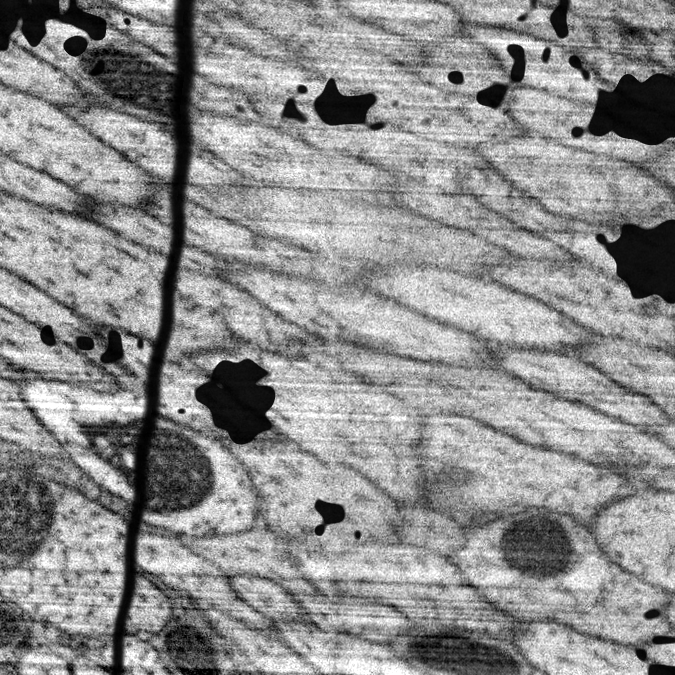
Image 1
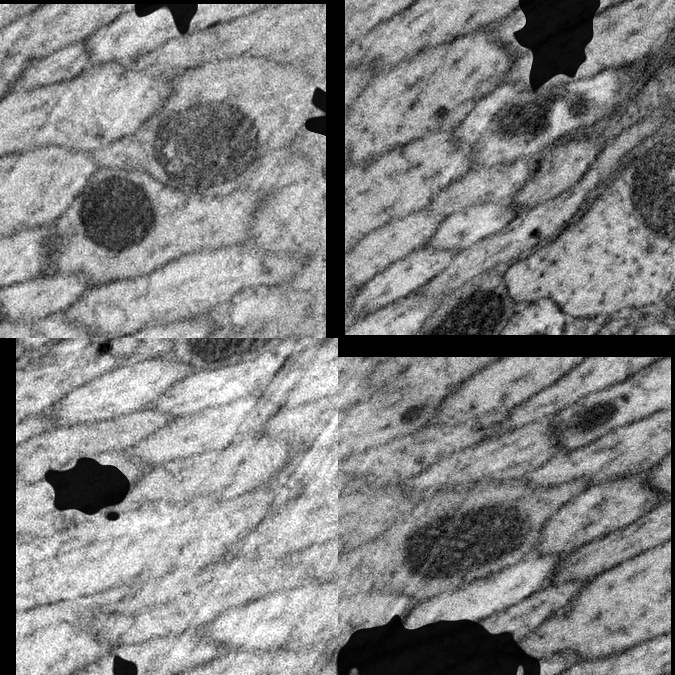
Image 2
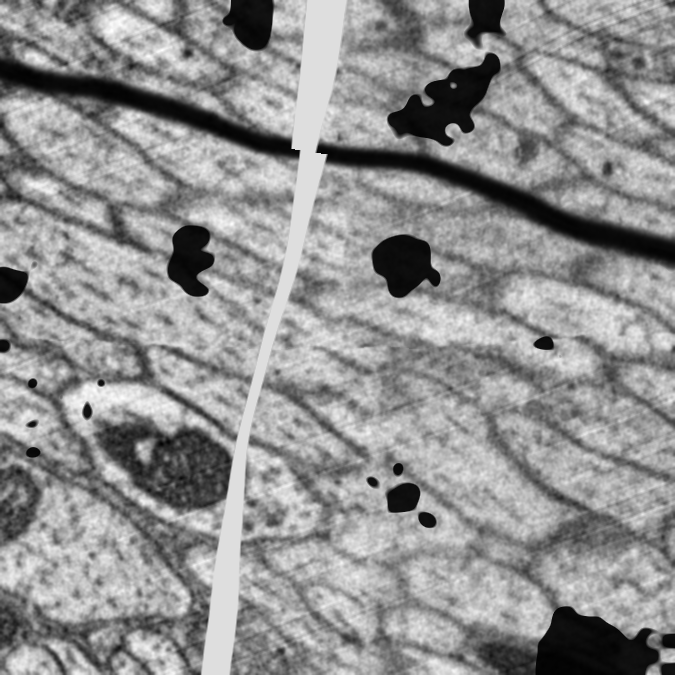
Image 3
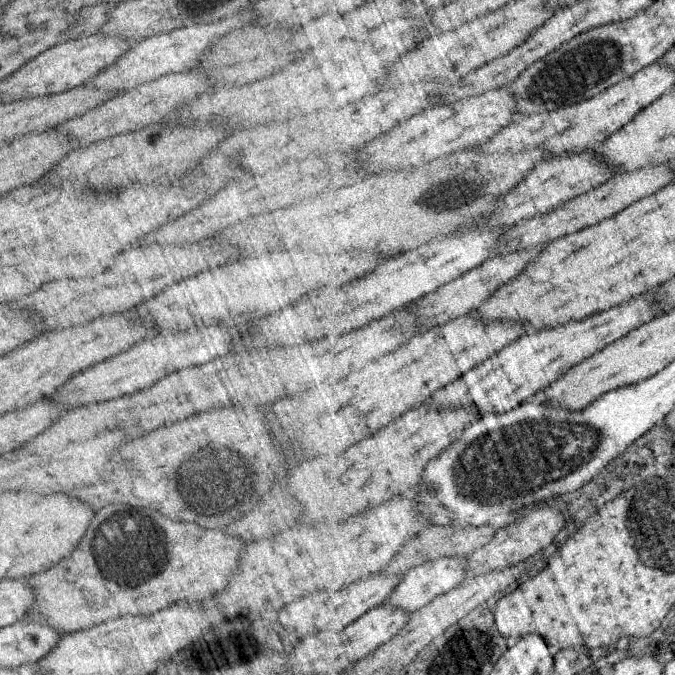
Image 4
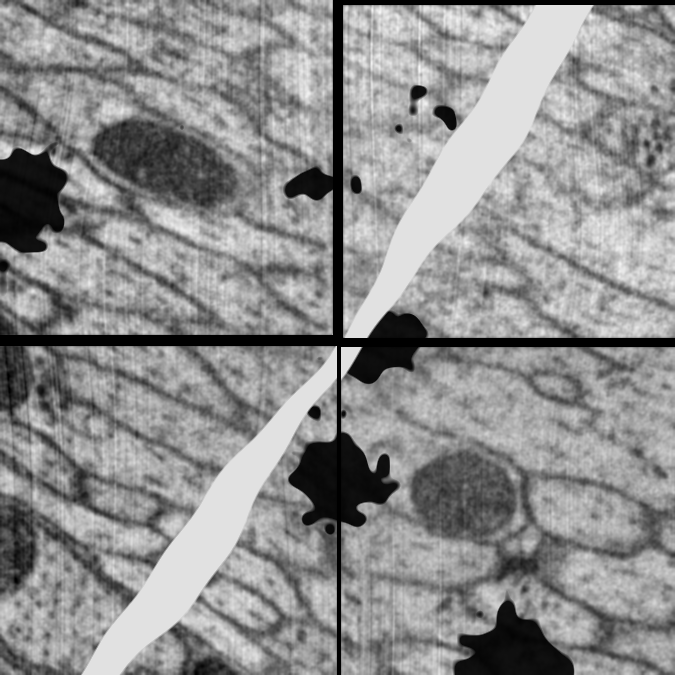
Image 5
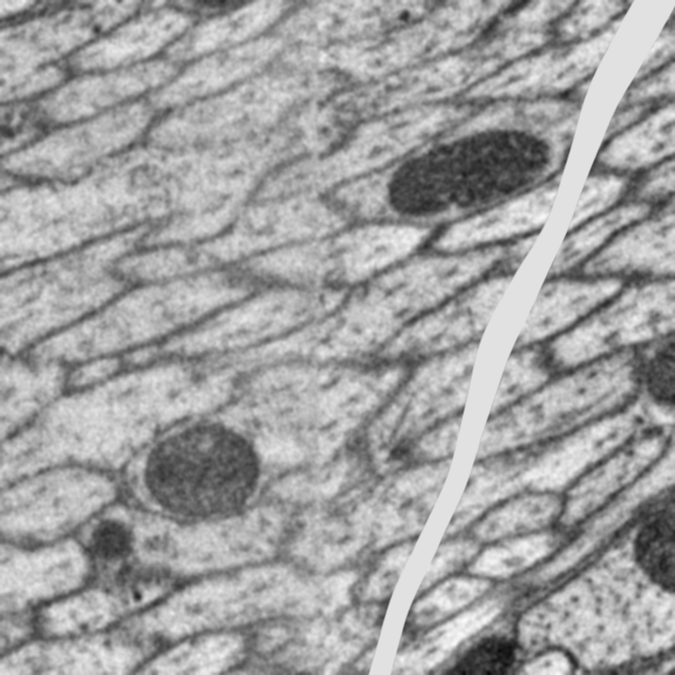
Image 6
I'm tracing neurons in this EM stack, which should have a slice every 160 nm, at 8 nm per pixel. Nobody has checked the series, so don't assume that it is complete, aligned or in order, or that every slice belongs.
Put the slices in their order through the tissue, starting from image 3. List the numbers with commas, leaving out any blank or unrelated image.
3, 1, 4, 2, 6, 5

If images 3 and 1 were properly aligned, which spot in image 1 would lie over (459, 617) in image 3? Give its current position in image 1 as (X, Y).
(422, 618)

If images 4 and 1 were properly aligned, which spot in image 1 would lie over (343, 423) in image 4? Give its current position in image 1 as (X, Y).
(320, 422)

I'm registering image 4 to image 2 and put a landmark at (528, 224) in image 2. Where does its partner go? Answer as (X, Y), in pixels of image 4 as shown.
(521, 565)

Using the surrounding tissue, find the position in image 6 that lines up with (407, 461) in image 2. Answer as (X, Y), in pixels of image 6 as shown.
(401, 101)

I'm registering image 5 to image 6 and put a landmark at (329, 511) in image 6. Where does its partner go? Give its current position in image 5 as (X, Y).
(351, 537)

